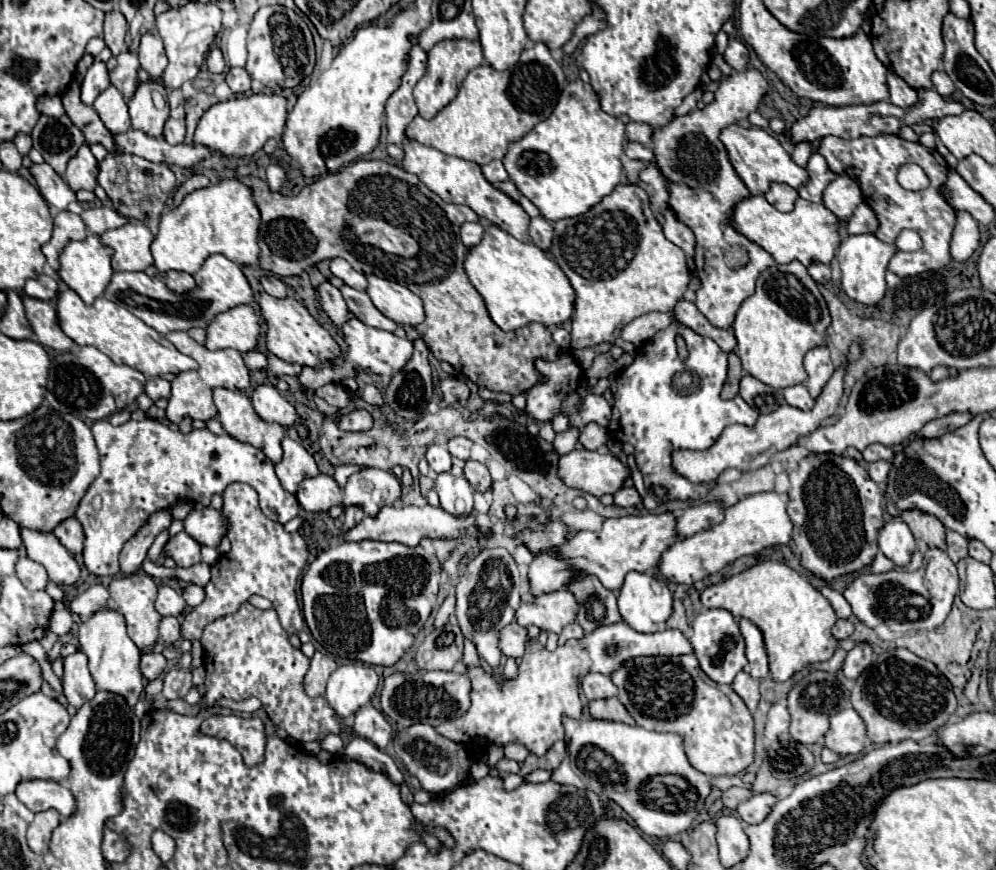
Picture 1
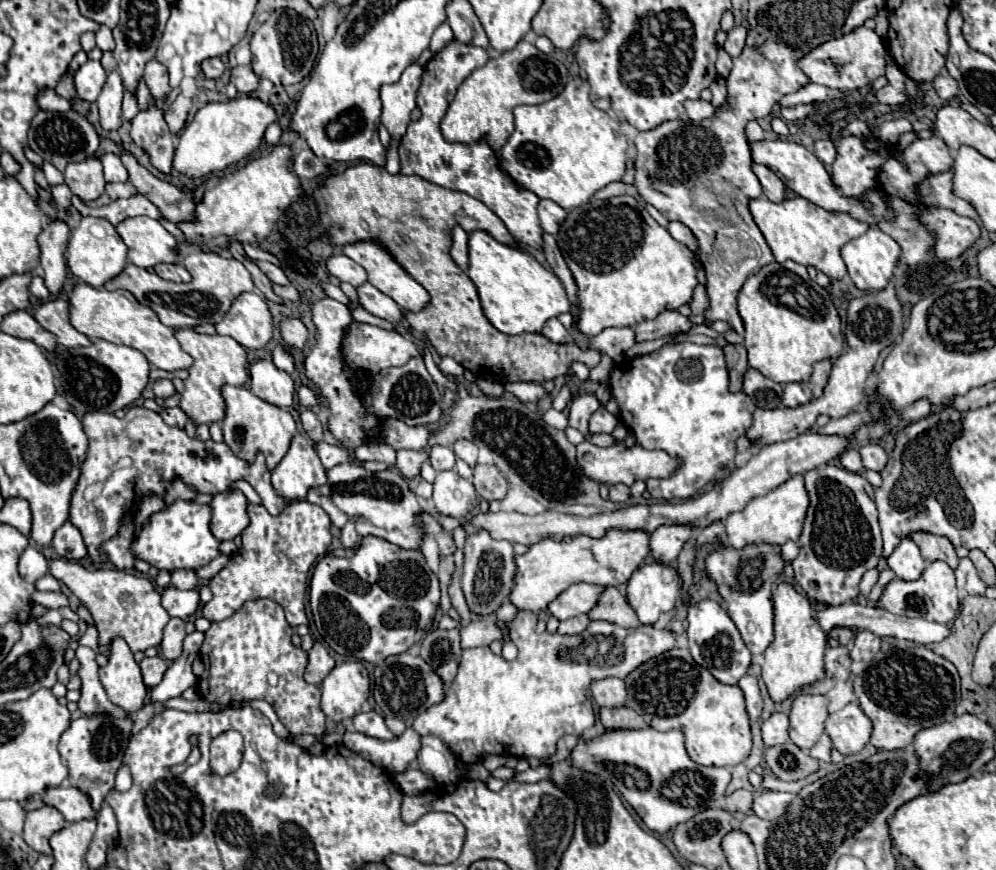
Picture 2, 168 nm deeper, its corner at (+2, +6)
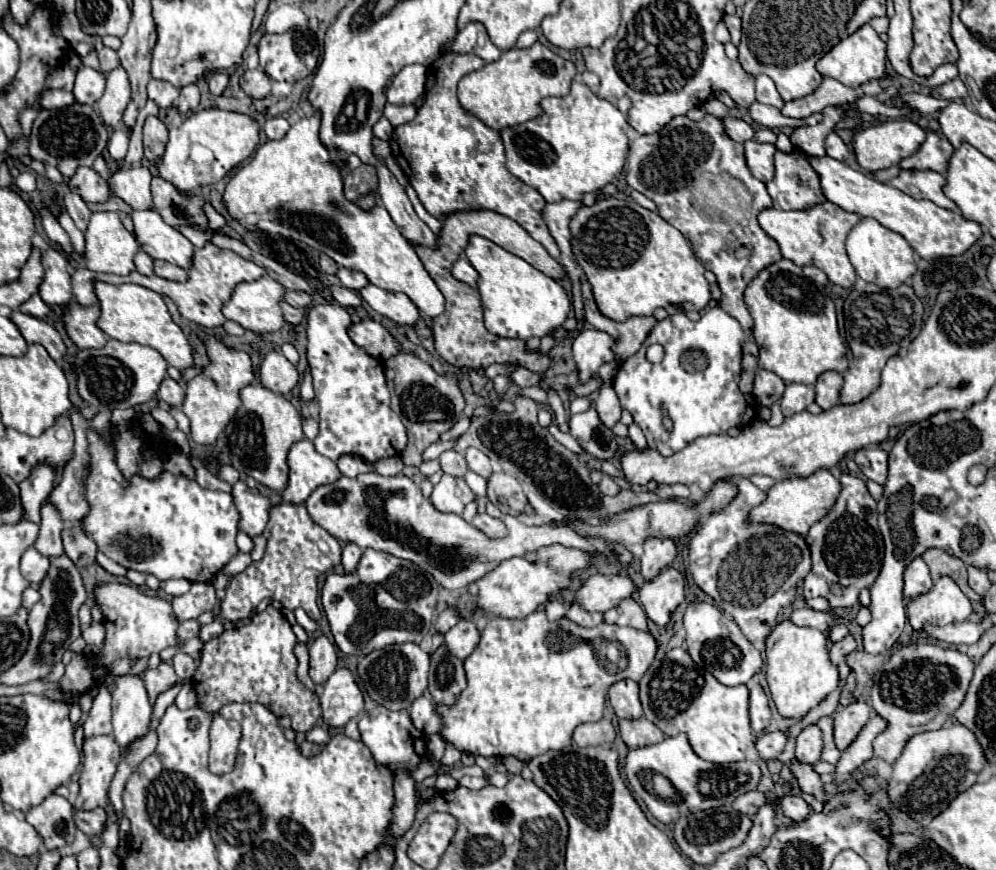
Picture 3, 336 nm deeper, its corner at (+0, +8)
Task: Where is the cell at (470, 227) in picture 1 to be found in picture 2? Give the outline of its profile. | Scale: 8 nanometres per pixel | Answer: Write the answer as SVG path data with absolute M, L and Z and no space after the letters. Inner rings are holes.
M456 226L456 230L452 232L452 248L450 248L452 260L460 266L460 270L468 270L468 234Z

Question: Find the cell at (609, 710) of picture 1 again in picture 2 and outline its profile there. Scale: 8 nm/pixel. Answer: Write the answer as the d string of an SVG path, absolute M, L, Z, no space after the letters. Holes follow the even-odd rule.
M600 708L600 722L606 730L642 730L648 724L630 708Z

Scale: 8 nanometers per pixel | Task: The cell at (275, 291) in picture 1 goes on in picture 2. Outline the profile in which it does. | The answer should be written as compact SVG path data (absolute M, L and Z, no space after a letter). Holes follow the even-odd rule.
M272 286L272 288L282 300L290 300L290 302L300 300L300 292L294 286Z

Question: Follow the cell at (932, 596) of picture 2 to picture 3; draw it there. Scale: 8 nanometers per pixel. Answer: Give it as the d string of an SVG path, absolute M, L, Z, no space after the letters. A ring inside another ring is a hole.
M942 576L934 582L930 592L906 600L906 616L914 630L920 630L926 622L946 626L950 622L962 622L972 614L972 604L966 594L950 580Z

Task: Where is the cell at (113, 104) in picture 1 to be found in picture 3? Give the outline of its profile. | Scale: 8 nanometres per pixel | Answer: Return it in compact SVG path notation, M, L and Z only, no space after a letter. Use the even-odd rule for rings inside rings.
M122 66L114 68L106 76L106 92L98 100L98 112L106 126L116 128L122 122L122 114L130 102L130 82Z

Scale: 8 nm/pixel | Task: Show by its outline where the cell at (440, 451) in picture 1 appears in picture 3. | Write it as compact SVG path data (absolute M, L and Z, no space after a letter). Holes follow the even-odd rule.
M446 450L440 454L440 466L446 474L452 474L452 476L464 476L466 472L466 460L464 460L464 454L456 452L456 450Z

